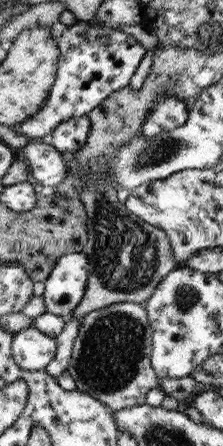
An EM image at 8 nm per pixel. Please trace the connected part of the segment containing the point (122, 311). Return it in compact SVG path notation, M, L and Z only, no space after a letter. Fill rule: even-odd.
M117 302L89 312L74 339L67 366L76 389L100 400L112 412L145 404L150 390L162 390L151 365L152 337L144 304Z

